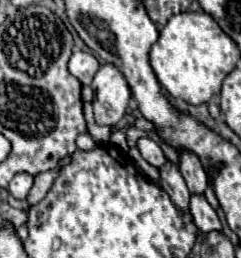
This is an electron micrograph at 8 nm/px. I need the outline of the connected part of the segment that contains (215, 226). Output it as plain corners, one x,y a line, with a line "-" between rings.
192,196
190,198
190,214
194,218
194,224
202,234
208,232
222,232
222,224
218,214
212,210
212,206
206,202
204,196

